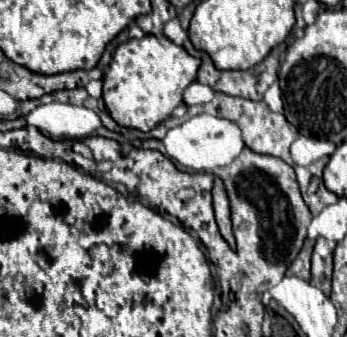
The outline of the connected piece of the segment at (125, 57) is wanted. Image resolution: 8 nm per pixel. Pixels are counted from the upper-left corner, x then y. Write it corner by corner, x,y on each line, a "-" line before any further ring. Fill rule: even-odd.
143,36
141,40
127,40
117,46
113,60
103,76
103,102
111,118
125,126
125,128
137,128
141,132
149,132
155,128
161,120
171,116
175,108
183,104
183,90
195,80
199,68
199,58
193,58
185,52
185,48
173,44
165,36

